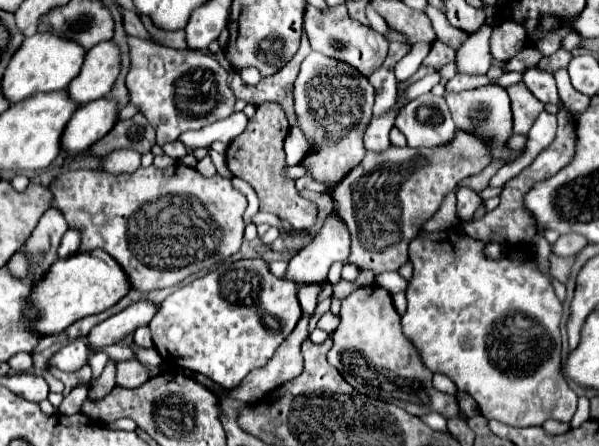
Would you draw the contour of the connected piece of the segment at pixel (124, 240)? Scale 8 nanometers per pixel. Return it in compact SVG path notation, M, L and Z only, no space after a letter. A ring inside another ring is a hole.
M181 163L167 169L157 169L153 165L147 169L139 167L135 173L127 175L107 175L95 169L65 171L49 183L49 191L53 195L51 207L59 209L71 227L81 229L83 241L79 251L97 247L107 251L127 271L133 287L143 293L173 287L189 275L225 261L237 253L243 243L243 213L247 209L247 199L219 173L203 177L197 169Z

